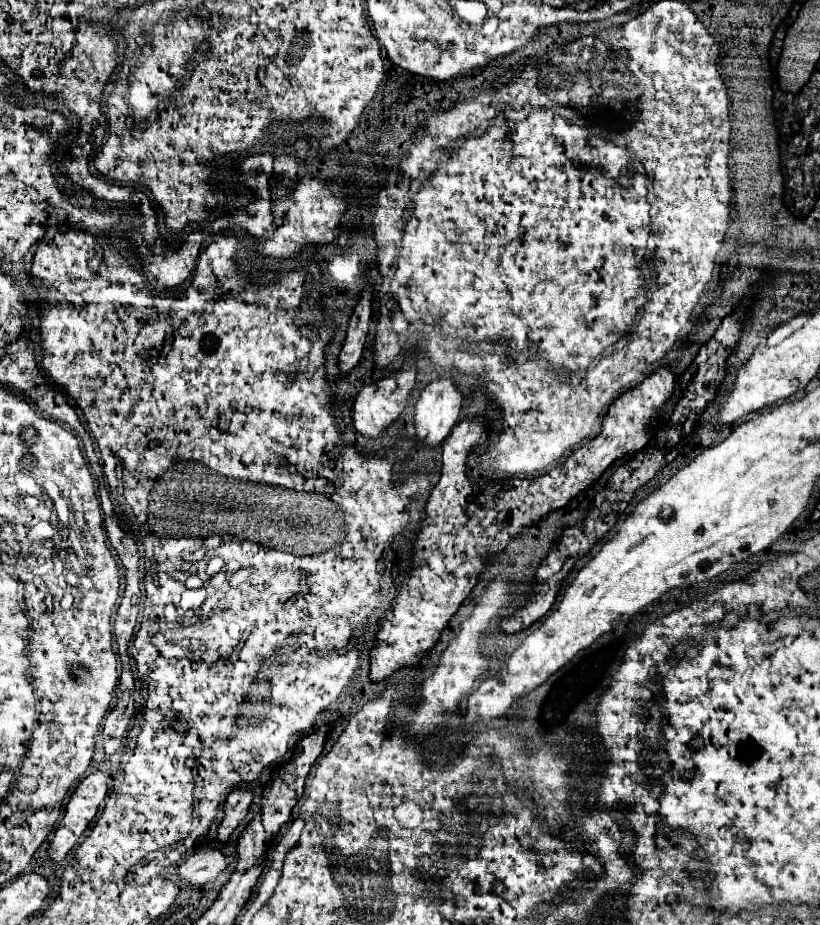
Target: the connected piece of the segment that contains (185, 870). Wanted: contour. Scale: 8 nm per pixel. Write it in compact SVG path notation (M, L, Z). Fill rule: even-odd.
M213 842L213 844L203 844L199 854L193 854L191 858L187 858L185 862L179 864L177 868L177 876L187 882L193 888L203 886L209 880L215 880L227 866L227 858L221 852L221 844Z

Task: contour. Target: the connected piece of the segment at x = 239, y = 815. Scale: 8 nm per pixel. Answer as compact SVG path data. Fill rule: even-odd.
M233 790L227 796L225 816L223 816L221 824L217 826L217 840L219 842L227 842L231 838L231 834L235 832L239 822L247 816L251 800L253 800L253 794L247 792L247 790Z

